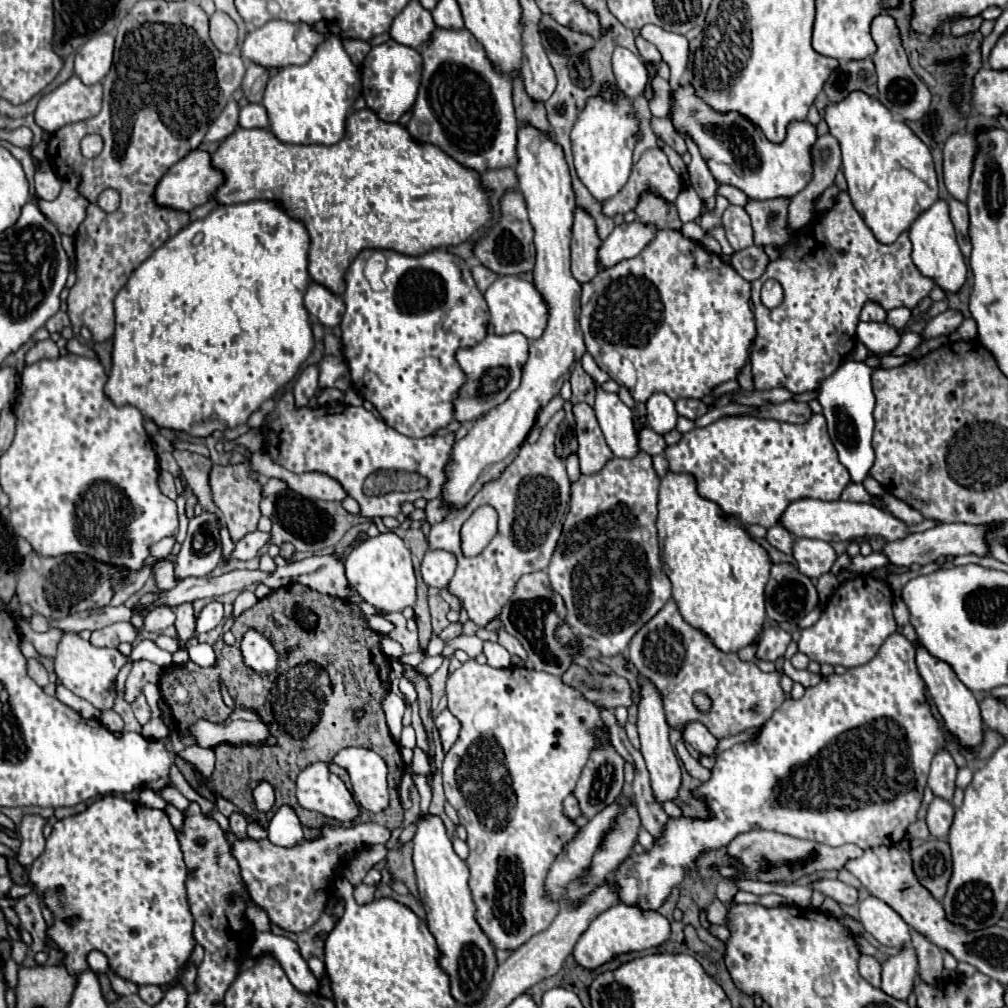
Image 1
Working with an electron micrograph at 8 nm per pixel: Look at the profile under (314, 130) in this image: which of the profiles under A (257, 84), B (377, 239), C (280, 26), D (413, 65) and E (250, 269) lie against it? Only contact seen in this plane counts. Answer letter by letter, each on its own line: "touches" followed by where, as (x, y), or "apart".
A: touches (266, 85)
B: touches (312, 143)
C: touches (309, 58)
D: touches (360, 81)
E: apart

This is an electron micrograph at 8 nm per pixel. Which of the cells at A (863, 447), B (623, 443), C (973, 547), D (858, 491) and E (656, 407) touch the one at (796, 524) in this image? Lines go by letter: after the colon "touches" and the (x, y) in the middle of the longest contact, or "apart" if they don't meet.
A: apart
B: apart
C: touches (898, 539)
D: touches (855, 501)
E: apart

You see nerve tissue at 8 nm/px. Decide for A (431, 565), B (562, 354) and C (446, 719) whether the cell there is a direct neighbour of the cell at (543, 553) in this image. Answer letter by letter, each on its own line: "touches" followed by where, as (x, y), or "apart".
A: touches (455, 560)
B: touches (489, 480)
C: apart

